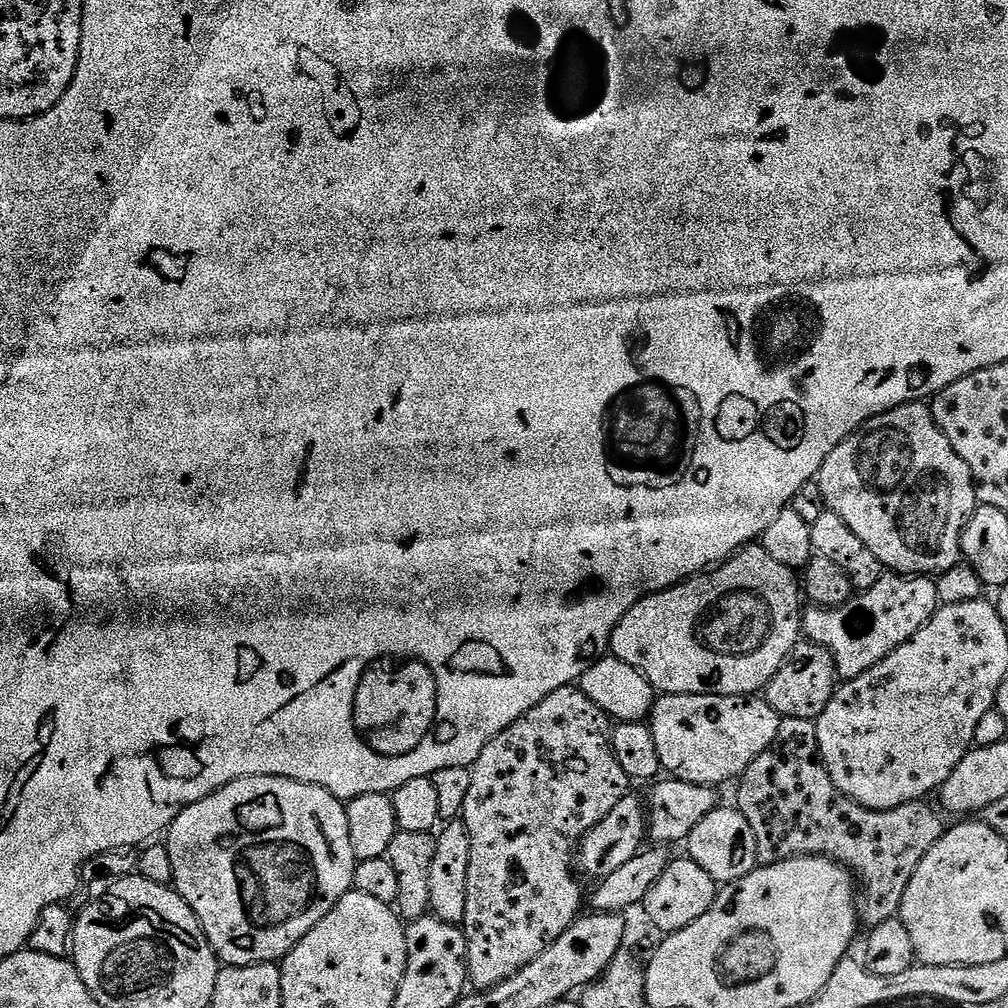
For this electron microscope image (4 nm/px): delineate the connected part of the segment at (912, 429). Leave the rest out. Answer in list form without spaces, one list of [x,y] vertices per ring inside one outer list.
[[[927,403],[903,404],[890,409],[889,412],[882,413],[881,416],[867,420],[863,428],[859,428],[857,432],[847,436],[833,450],[830,458],[826,458],[826,462],[820,468],[818,483],[822,490],[825,509],[838,514],[838,518],[842,518],[842,522],[846,522],[846,526],[850,526],[850,530],[854,530],[854,534],[858,534],[858,538],[862,538],[862,542],[866,542],[866,546],[874,553],[874,558],[878,558],[878,562],[882,562],[885,569],[905,576],[935,578],[940,573],[953,568],[955,564],[961,563],[960,539],[964,533],[964,528],[968,524],[968,519],[972,517],[973,512],[978,507],[976,485],[972,483],[970,466],[966,466],[966,462],[962,462],[962,458],[958,458],[958,450],[954,450],[954,446],[950,446],[946,434],[942,434],[942,430],[934,422],[932,409]]]

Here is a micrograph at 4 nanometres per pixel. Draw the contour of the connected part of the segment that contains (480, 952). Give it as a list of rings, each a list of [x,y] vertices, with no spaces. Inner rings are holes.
[[[569,686],[554,690],[538,706],[534,706],[522,718],[518,718],[509,728],[502,730],[485,746],[482,754],[478,754],[475,764],[472,765],[472,777],[470,778],[470,791],[466,793],[466,802],[462,813],[462,822],[466,826],[466,834],[470,842],[470,870],[466,882],[466,914],[464,915],[464,937],[466,938],[466,962],[468,963],[468,979],[471,987],[476,990],[493,988],[495,984],[501,984],[506,978],[510,978],[518,970],[522,970],[542,950],[549,948],[558,937],[581,915],[580,908],[580,884],[576,881],[577,873],[574,871],[574,857],[579,849],[581,840],[618,802],[622,802],[624,796],[629,795],[630,781],[628,776],[618,766],[618,758],[614,758],[612,749],[613,721],[579,687]]]

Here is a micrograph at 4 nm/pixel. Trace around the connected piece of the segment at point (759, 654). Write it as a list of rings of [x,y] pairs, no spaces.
[[[745,546],[736,555],[728,557],[724,563],[715,565],[711,570],[691,576],[689,580],[683,580],[664,592],[650,594],[645,600],[639,600],[625,614],[622,622],[614,626],[610,645],[611,655],[626,662],[626,666],[634,666],[634,670],[641,672],[650,682],[653,690],[665,696],[754,696],[763,693],[770,678],[774,678],[774,674],[782,670],[786,658],[802,640],[802,584],[796,576],[797,573],[793,569],[782,566],[782,562],[770,558],[770,554],[766,554],[762,546]]]

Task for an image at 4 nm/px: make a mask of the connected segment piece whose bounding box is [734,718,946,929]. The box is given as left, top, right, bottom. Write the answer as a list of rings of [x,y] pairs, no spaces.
[[[802,718],[781,719],[772,745],[744,771],[736,786],[734,804],[746,822],[750,822],[750,830],[754,830],[757,861],[766,865],[777,864],[789,856],[829,856],[848,869],[862,889],[858,896],[858,916],[863,923],[865,920],[869,929],[899,917],[906,886],[910,886],[910,878],[914,878],[918,862],[922,862],[924,855],[946,831],[945,817],[924,800],[915,800],[894,810],[870,810],[846,798],[846,794],[836,789],[830,774],[820,762],[815,723]]]

